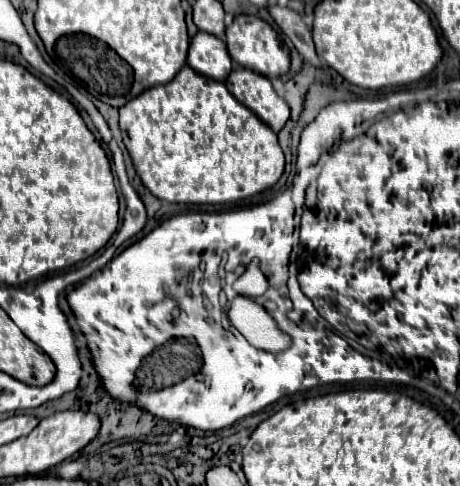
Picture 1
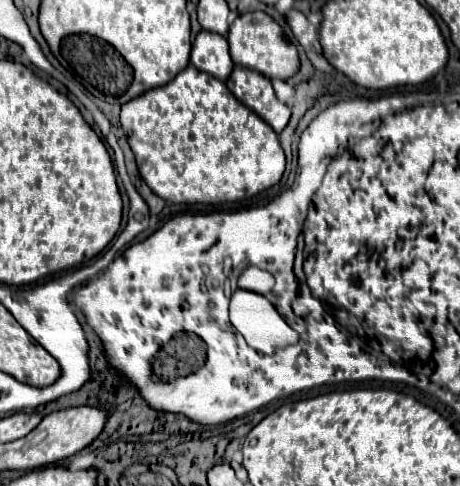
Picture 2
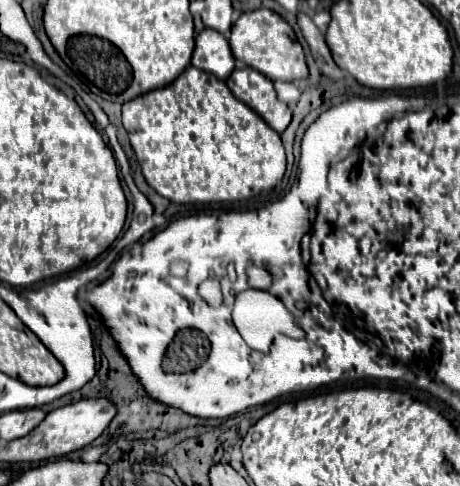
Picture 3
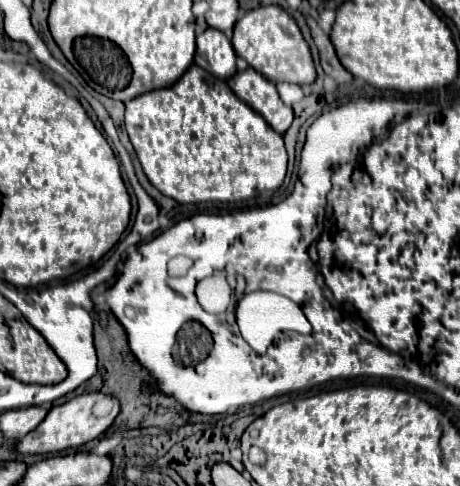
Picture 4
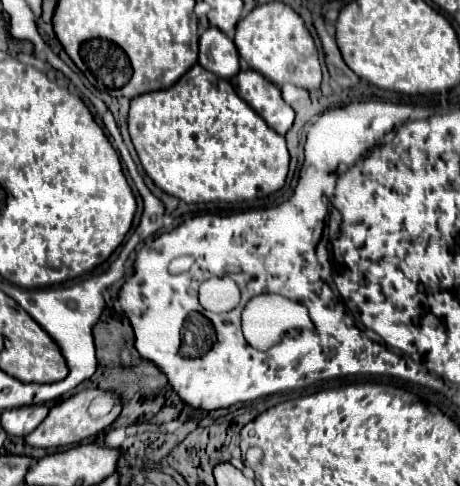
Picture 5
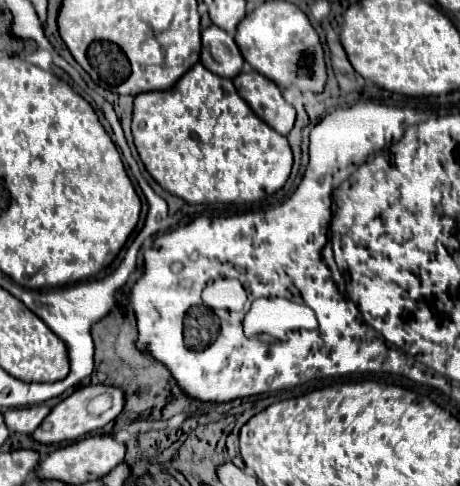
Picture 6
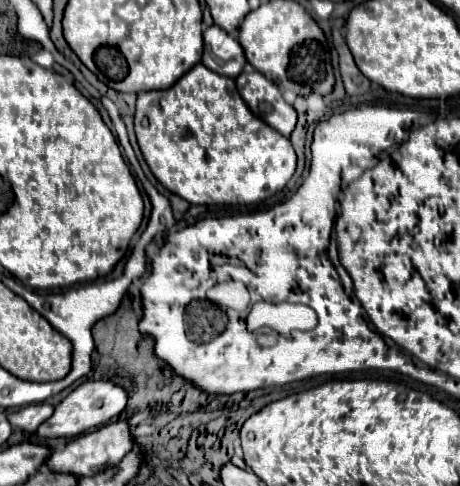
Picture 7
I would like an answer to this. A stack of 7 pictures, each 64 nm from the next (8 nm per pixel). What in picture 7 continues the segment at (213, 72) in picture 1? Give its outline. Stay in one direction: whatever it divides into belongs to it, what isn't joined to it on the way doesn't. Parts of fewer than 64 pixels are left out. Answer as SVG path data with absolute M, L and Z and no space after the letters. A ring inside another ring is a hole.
M210 26L204 32L202 64L216 74L236 78L242 72L246 58L238 40L228 36L220 26Z

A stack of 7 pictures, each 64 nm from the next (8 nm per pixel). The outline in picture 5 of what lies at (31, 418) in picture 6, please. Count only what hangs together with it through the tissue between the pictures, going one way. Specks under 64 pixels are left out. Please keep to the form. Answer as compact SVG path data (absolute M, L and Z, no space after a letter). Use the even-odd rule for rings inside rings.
M24 406L16 410L4 410L2 426L10 436L26 436L46 418L46 414L46 406Z

